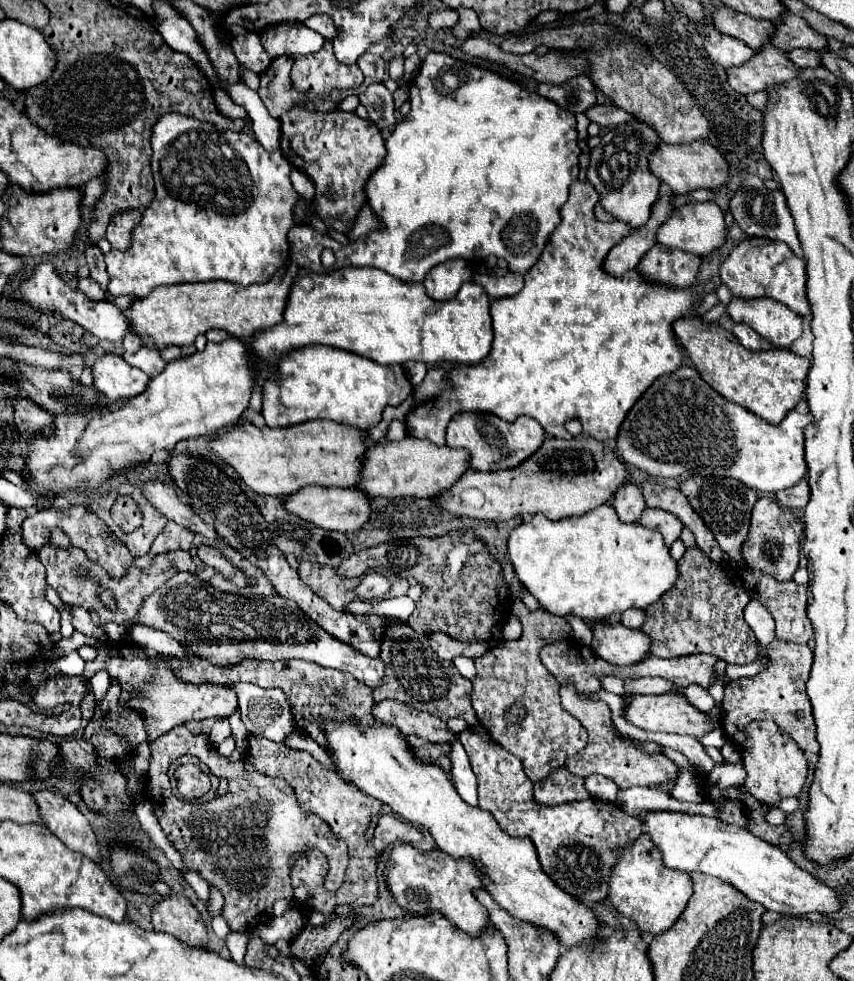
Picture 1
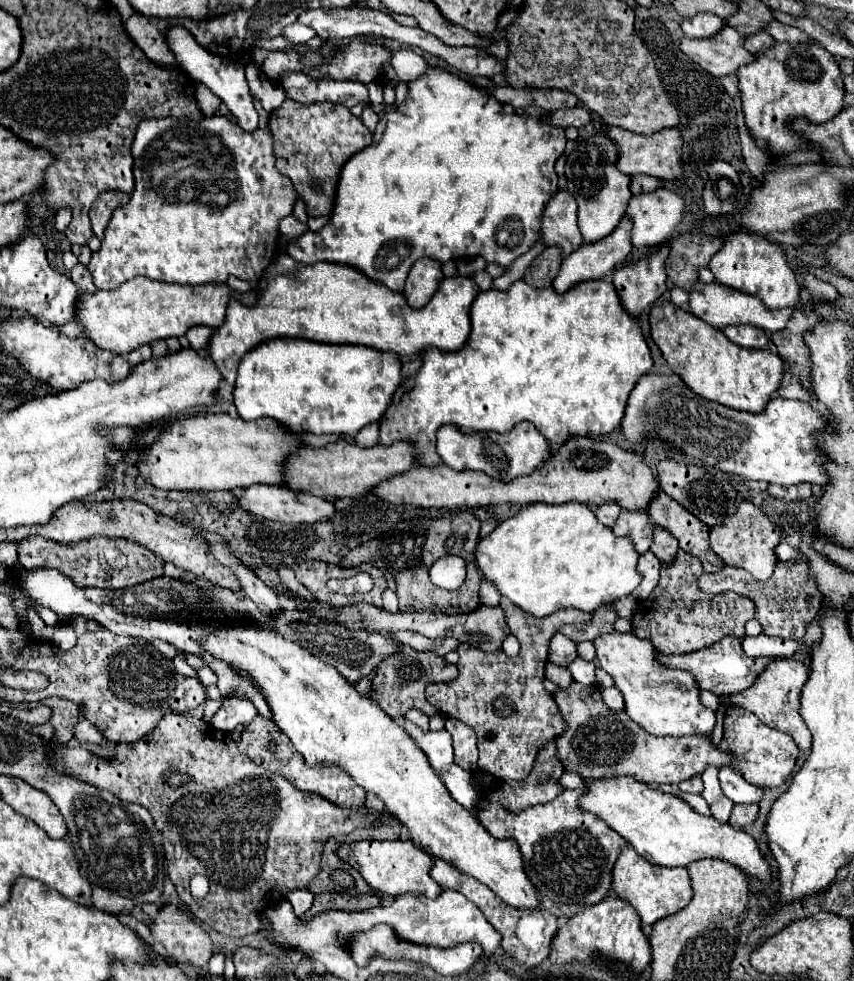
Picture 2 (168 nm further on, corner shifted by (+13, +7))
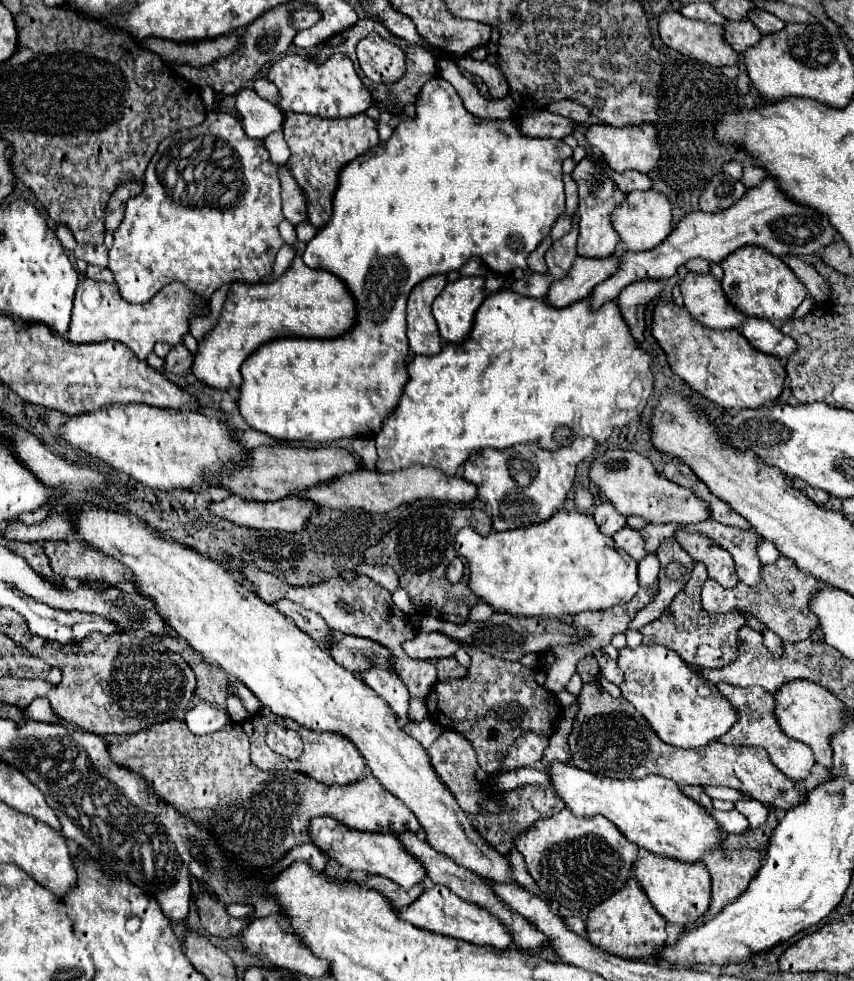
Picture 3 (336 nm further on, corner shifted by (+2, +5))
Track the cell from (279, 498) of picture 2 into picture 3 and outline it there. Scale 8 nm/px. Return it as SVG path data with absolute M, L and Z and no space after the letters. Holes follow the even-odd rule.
M229 496L221 502L211 502L209 512L245 528L299 532L313 508L309 508L309 504L301 504L297 496L265 504L245 504L245 500L237 500L237 496Z

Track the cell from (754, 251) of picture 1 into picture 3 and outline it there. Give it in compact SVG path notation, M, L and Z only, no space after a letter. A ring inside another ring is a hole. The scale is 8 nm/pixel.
M757 246L739 248L721 262L721 268L725 274L721 284L727 300L747 318L765 318L775 324L785 322L807 296L807 288L783 262Z

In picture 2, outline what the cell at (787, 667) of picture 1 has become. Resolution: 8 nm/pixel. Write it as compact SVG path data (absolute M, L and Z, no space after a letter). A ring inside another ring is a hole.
M772 658L770 664L764 668L764 672L758 676L758 680L750 688L746 688L744 692L738 692L738 694L730 694L728 698L730 698L732 706L750 710L768 726L790 734L794 738L794 742L798 744L798 748L802 752L808 752L812 746L812 736L810 736L810 730L806 728L802 716L798 714L800 690L802 690L802 684L806 682L806 678L808 678L808 666L798 662L796 658Z

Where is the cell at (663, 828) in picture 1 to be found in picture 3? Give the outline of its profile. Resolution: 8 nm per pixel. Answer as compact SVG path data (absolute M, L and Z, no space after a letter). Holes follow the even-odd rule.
M555 762L549 766L551 786L555 796L565 802L573 816L601 814L611 820L623 836L627 836L639 848L665 858L677 858L683 862L697 862L705 852L719 848L721 830L717 822L705 814L699 804L693 804L671 780L649 774L641 780L613 780L595 776L573 764Z

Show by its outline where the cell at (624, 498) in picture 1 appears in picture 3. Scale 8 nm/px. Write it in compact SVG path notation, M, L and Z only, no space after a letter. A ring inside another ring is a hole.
M603 502L603 504L595 506L593 518L599 526L599 532L603 532L605 536L613 536L621 528L625 528L625 516L621 512L617 512L611 502Z

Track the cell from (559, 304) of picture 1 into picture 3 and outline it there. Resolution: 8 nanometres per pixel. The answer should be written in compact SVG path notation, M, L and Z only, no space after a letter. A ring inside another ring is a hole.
M499 290L493 292L485 298L485 302L481 304L481 308L475 314L475 322L473 328L467 336L467 340L463 344L451 344L453 348L441 348L441 352L437 356L415 356L409 366L407 366L407 374L409 380L403 388L403 394L399 398L399 406L395 406L395 410L391 412L391 416L387 416L381 424L381 432L377 434L377 470L379 472L395 472L397 468L407 468L413 464L425 464L425 466L433 466L437 470L441 470L447 476L455 476L457 468L463 466L463 462L473 454L479 452L483 448L509 448L509 446L517 446L517 444L529 444L529 442L537 442L539 448L545 450L555 450L555 446L559 446L557 442L553 442L553 432L557 426L569 426L579 438L587 438L591 436L597 444L603 444L615 426L627 426L633 418L637 418L641 414L641 410L645 408L651 390L653 390L653 374L651 374L651 356L639 348L639 344L633 344L633 336L629 336L629 332L625 332L625 324L621 324L621 314L617 312L617 304L615 302L607 302L603 304L597 312L589 312L589 300L585 302L575 302L567 308L551 308L545 300L537 300L537 298L527 298L521 294L515 294L511 290Z

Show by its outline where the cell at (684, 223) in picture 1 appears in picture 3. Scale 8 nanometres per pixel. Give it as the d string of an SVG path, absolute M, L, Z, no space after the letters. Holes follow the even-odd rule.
M635 190L635 192L629 192L627 198L621 204L617 204L617 208L611 212L611 226L619 234L627 250L641 252L641 250L655 248L665 240L665 236L669 236L673 228L671 218L673 218L671 204L667 196L661 196L659 192L653 192L653 190L645 190L645 192Z

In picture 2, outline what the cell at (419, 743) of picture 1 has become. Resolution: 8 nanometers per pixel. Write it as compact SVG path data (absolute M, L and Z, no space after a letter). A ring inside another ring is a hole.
M410 710L410 712L406 714L406 718L408 718L410 722L414 722L422 732L430 732L430 728L428 728L428 718L426 718L426 714L422 714L420 710Z

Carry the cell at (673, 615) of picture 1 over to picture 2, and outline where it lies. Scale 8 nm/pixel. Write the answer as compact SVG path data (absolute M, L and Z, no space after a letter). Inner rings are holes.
M678 550L676 558L666 564L660 566L660 582L658 586L650 592L650 596L646 600L638 602L638 608L634 612L632 618L632 628L634 634L638 638L646 638L654 644L654 648L662 654L688 654L706 646L716 644L718 640L722 640L724 636L738 636L740 640L746 636L744 634L744 624L754 618L754 604L740 594L734 592L722 592L722 594L706 594L698 588L698 578L704 574L702 562L698 558L694 558L692 554L686 554L684 550Z

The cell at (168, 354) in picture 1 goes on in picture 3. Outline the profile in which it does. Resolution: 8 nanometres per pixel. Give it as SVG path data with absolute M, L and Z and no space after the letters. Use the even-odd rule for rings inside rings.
M177 344L169 350L169 354L165 356L165 372L167 374L185 374L189 372L193 364L193 354L189 354L189 350L183 344Z

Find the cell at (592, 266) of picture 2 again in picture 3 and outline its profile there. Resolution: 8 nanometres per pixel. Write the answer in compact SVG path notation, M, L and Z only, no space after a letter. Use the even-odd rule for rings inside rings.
M609 256L605 260L585 260L585 258L575 258L571 270L563 280L555 280L549 286L549 292L545 300L553 308L565 308L573 302L585 300L591 290L607 280L613 272L617 270L617 258Z

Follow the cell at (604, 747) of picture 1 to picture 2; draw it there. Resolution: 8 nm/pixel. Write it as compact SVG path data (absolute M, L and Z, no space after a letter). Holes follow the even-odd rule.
M574 682L568 690L554 694L554 700L568 724L566 736L556 742L558 758L568 772L578 772L588 782L602 778L634 776L644 784L680 784L682 780L704 772L708 764L728 766L730 758L702 736L658 738L632 722L626 712L612 712L600 696L600 688L586 688Z

